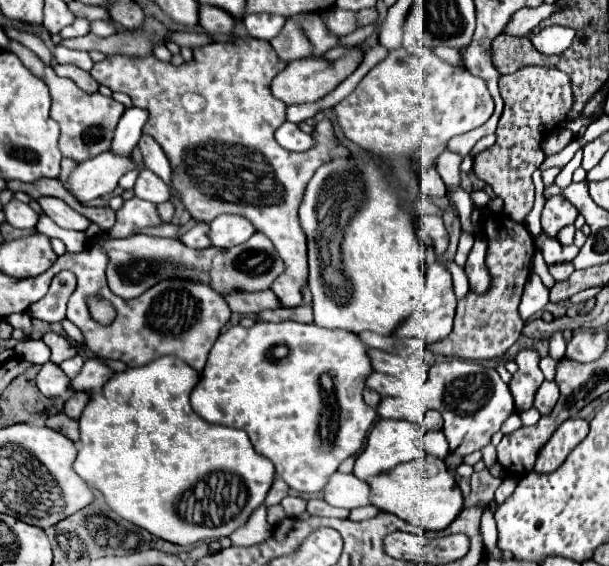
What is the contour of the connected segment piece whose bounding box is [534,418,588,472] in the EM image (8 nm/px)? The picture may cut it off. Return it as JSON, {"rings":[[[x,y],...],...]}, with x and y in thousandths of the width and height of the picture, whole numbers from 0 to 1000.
{"rings":[[[936,739],[923,746],[913,763],[903,770],[903,777],[887,792],[880,806],[877,830],[880,834],[906,834],[913,830],[929,806],[939,799],[939,792],[959,777],[966,767],[966,746],[956,739]]]}

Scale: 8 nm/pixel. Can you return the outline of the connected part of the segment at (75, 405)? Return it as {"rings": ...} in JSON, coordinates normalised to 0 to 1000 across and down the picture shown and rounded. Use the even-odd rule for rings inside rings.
{"rings":[[[118,693],[118,700],[105,714],[105,724],[118,739],[131,739],[131,731],[135,731],[138,717],[144,714],[144,707],[148,707],[148,693]]]}

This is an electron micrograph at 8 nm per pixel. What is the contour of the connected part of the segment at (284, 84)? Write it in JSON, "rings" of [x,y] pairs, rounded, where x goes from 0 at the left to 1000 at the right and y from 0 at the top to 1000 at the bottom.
{"rings":[[[581,81],[565,102],[552,106],[552,110],[539,110],[539,106],[512,106],[512,102],[499,102],[499,106],[483,106],[476,110],[447,145],[447,166],[470,180],[473,187],[479,184],[506,184],[506,180],[519,180],[525,173],[532,173],[535,166],[542,166],[568,134],[575,134],[585,117],[594,110],[594,95],[588,88],[588,81]]]}

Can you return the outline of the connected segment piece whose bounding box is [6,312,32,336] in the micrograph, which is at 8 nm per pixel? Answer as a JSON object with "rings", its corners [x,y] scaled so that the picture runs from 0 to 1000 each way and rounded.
{"rings":[[[26,551],[26,555],[16,555],[16,558],[10,558],[10,569],[13,569],[13,572],[20,572],[23,580],[36,580],[36,583],[43,587],[43,594],[46,594],[46,590],[49,590],[49,583],[53,583],[49,558],[46,558],[43,551]]]}

